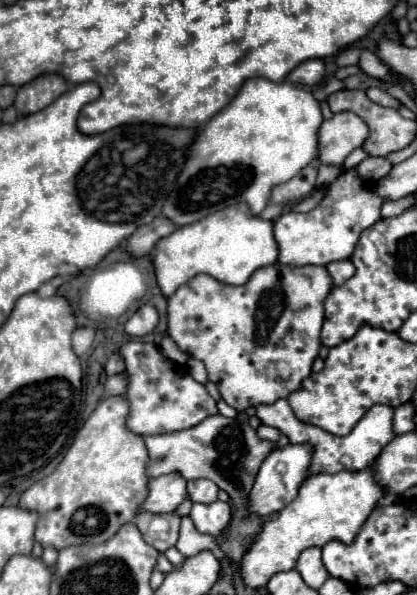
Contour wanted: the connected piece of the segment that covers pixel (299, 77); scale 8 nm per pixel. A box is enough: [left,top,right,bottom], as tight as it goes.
[287,58,325,86]

